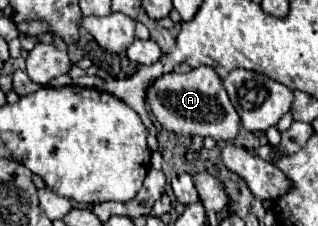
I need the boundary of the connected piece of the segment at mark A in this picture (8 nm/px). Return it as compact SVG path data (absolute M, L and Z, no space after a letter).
M199 66L187 74L177 74L177 72L163 74L147 88L145 102L151 108L151 112L155 114L157 122L165 130L175 132L185 138L211 136L217 142L219 140L231 142L241 130L239 116L219 80L219 76L209 66Z

